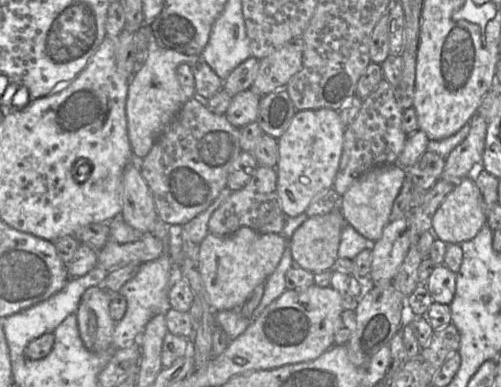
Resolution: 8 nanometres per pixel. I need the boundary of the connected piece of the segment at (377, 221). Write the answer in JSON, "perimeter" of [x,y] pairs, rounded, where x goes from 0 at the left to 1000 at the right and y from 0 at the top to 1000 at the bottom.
{"perimeter":[[[788,424],[756,426],[725,447],[679,509],[675,535],[689,574],[705,584],[727,615],[745,625],[754,623],[766,587],[778,574],[786,517],[794,506],[808,460],[808,439]]]}

